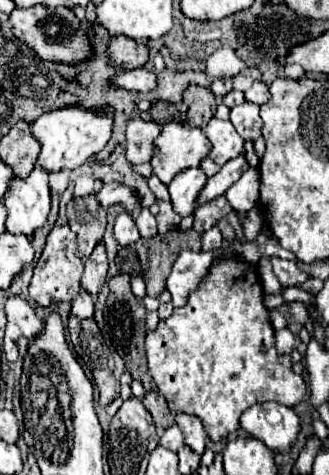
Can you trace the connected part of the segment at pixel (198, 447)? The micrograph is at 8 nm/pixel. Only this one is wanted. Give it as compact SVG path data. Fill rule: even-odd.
M178 413L178 415L176 415L176 425L182 429L186 445L188 445L194 453L202 455L202 453L204 453L204 447L206 447L206 439L208 439L208 433L206 433L202 421L200 421L198 417L194 417L194 415Z

